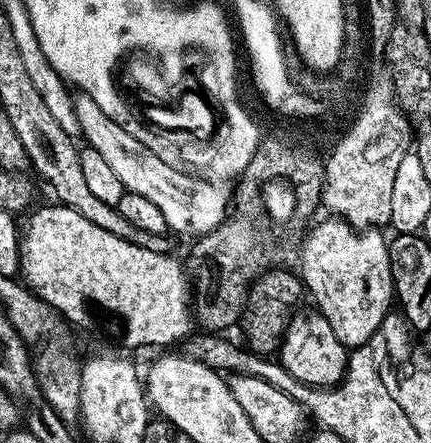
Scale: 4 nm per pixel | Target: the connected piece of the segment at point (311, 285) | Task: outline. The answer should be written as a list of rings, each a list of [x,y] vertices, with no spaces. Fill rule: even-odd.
[[[335,217],[325,218],[325,223],[320,223],[312,232],[307,232],[308,240],[304,243],[304,248],[300,251],[300,267],[298,266],[298,274],[306,288],[307,294],[312,295],[312,299],[317,303],[319,314],[326,317],[326,321],[330,321],[330,329],[334,329],[334,337],[338,337],[338,341],[342,341],[344,346],[349,349],[361,347],[366,341],[370,341],[370,337],[374,337],[374,333],[378,329],[378,325],[382,325],[382,321],[390,313],[388,306],[393,306],[394,303],[394,288],[392,286],[392,262],[390,261],[390,243],[386,238],[383,239],[381,232],[376,229],[357,229],[350,224],[344,222],[343,219]]]

